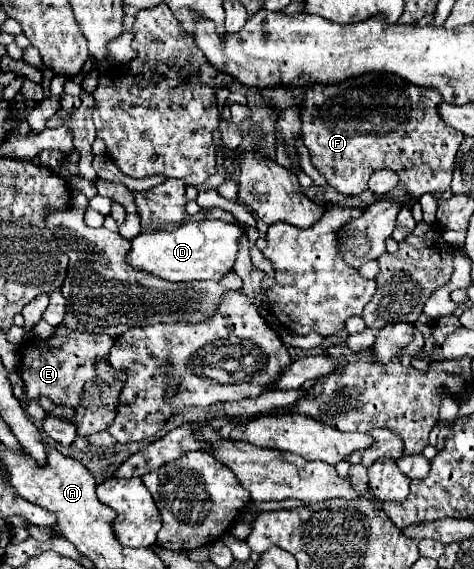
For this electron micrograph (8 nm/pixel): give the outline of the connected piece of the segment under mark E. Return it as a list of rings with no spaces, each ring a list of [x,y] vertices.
[[[58,325],[54,329],[52,337],[48,337],[44,341],[32,339],[30,347],[24,347],[28,351],[20,351],[20,361],[16,365],[16,371],[24,383],[24,395],[28,399],[48,397],[56,405],[70,407],[82,405],[84,383],[98,381],[96,361],[106,359],[112,345],[114,345],[114,339],[110,335],[76,331],[66,325]]]

